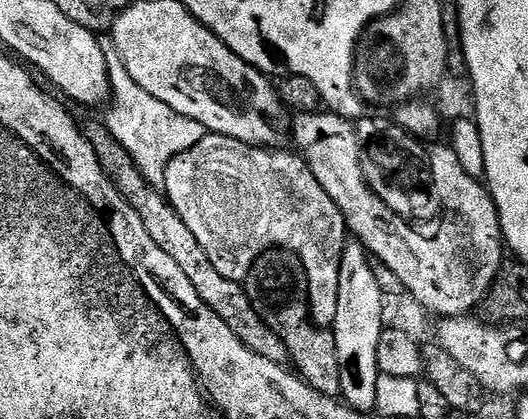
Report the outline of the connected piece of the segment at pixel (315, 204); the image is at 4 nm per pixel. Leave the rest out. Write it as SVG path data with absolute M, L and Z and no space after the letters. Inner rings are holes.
M207 134L203 140L196 142L196 146L176 154L164 165L164 194L176 214L184 218L188 230L196 234L196 242L204 246L204 254L212 258L212 266L216 266L224 278L245 281L263 249L277 245L274 244L277 240L282 243L279 245L288 246L289 251L300 258L306 271L310 319L319 328L329 329L336 318L336 305L340 303L340 258L348 243L346 219L342 217L336 202L328 198L324 186L320 186L318 179L310 173L310 167L301 155L293 151L270 151L274 150L257 144L245 144L236 138Z

